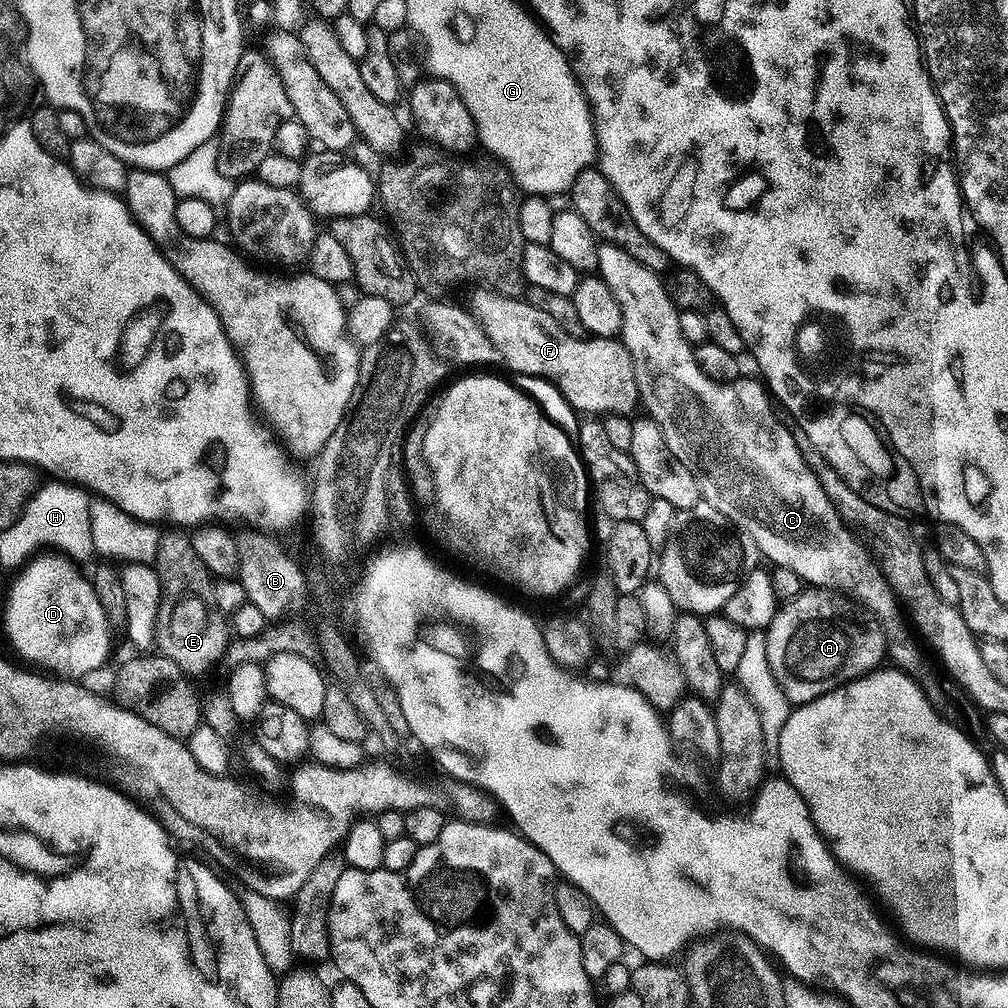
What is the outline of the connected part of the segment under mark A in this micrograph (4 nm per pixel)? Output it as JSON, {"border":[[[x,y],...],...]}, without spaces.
{"border":[[[805,587],[798,598],[783,601],[777,607],[766,629],[766,658],[770,658],[770,670],[774,670],[778,686],[782,686],[793,706],[822,698],[841,684],[848,684],[851,680],[858,680],[869,672],[877,671],[885,663],[887,646],[884,627],[876,621],[876,617],[843,592],[834,592],[831,588]]]}

